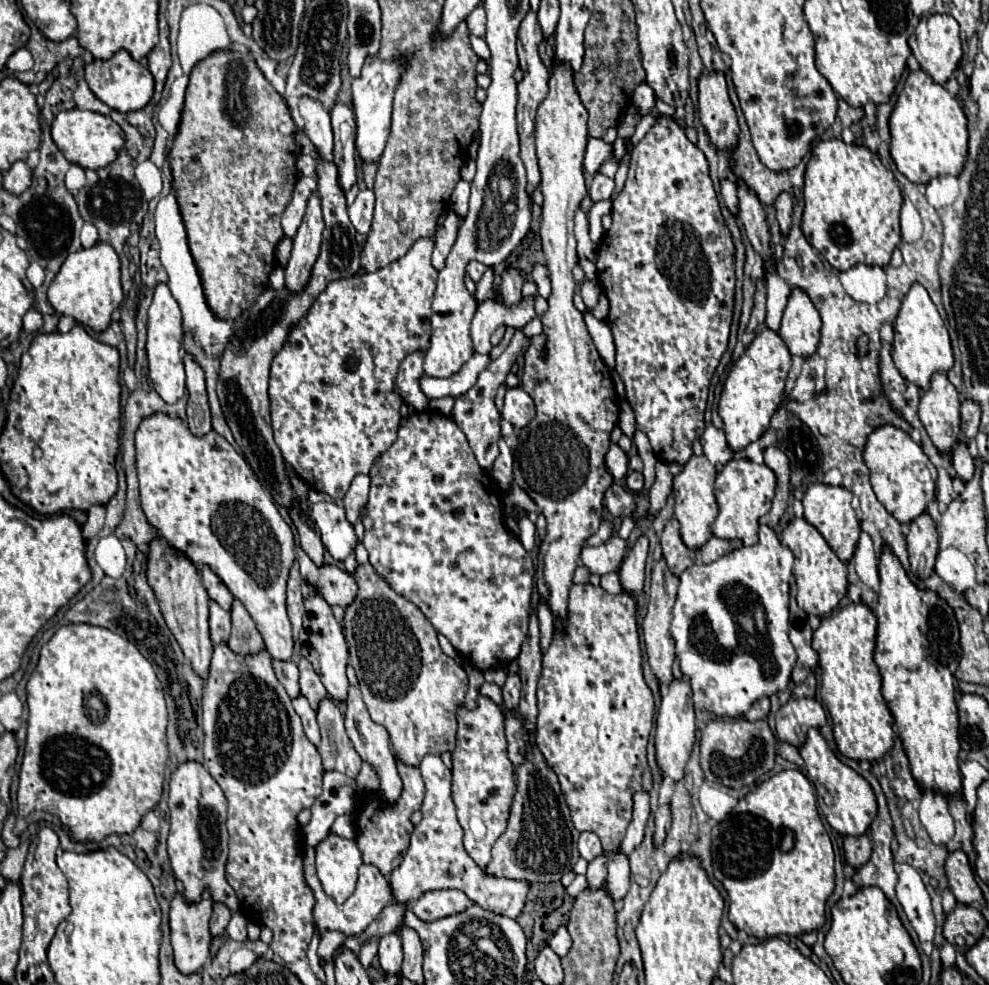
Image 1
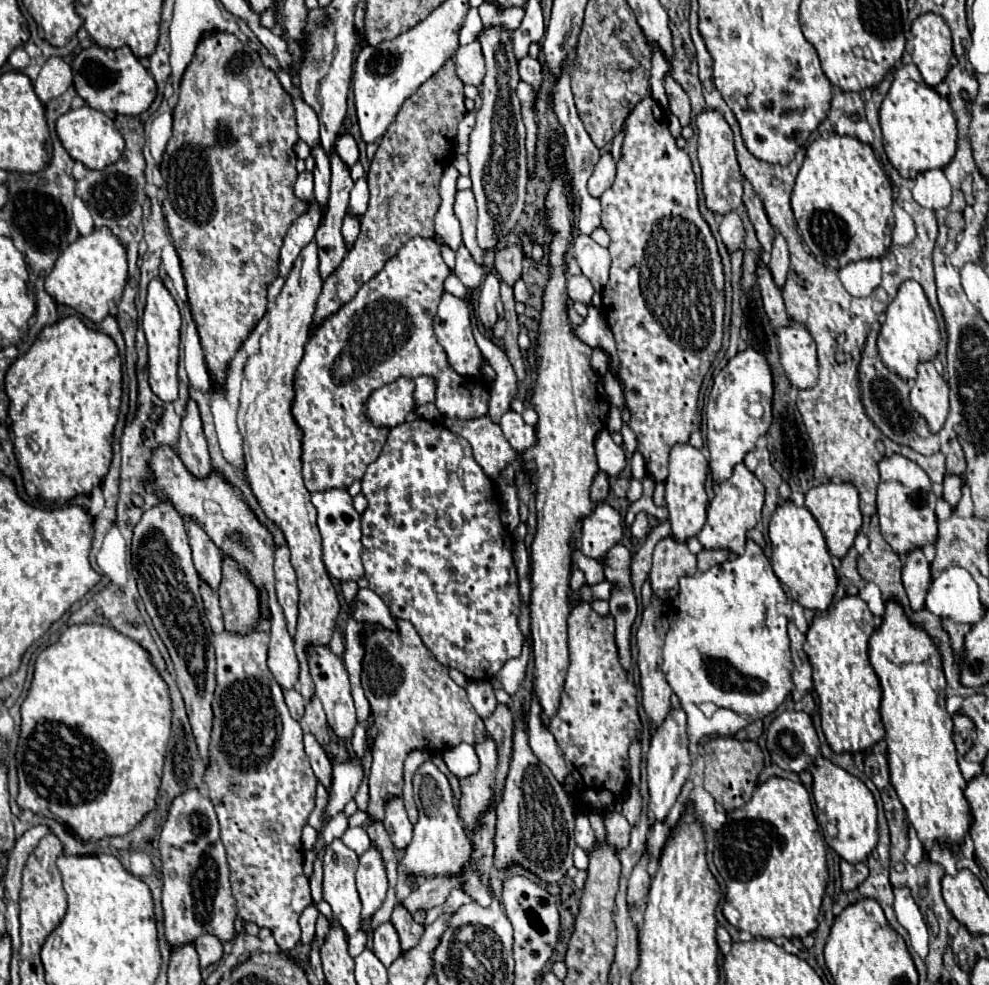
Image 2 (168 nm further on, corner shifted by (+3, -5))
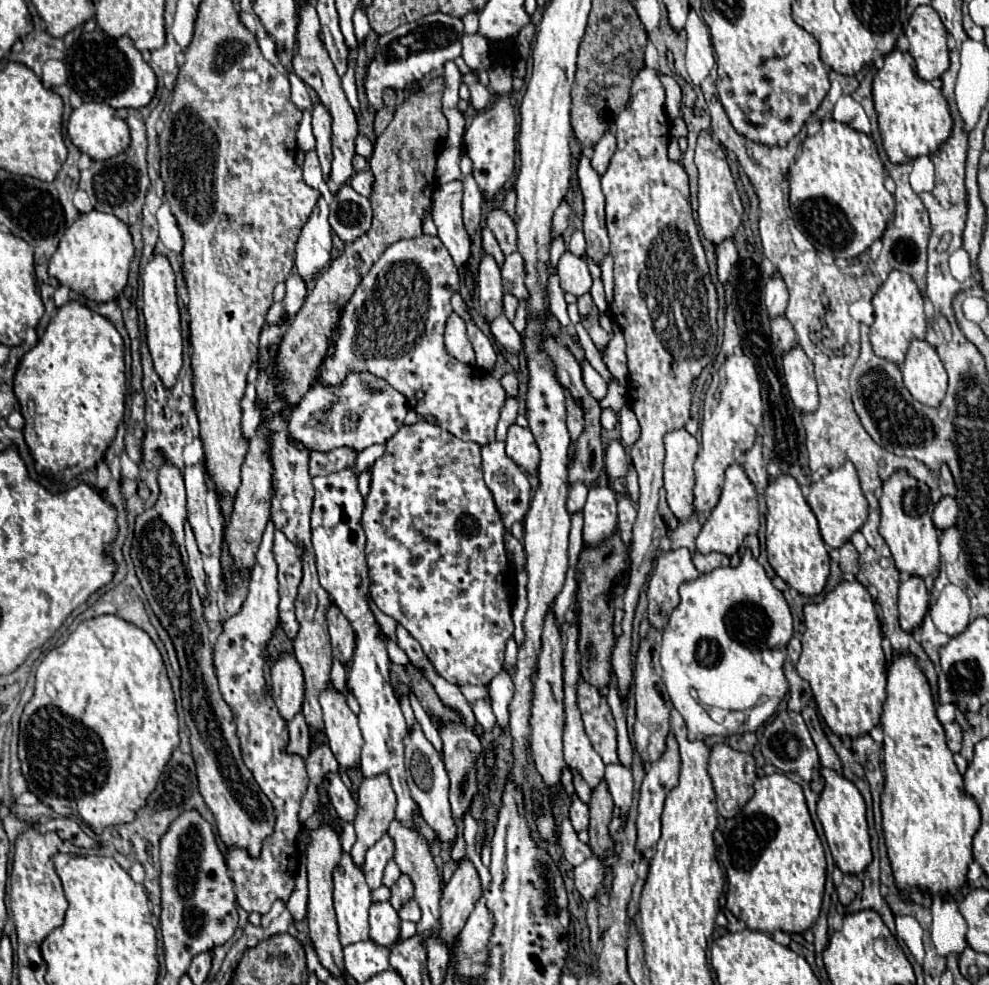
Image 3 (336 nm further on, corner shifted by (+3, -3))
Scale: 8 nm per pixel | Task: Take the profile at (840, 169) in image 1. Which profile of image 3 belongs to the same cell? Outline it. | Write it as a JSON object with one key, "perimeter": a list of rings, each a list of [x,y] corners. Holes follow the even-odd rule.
{"perimeter":[[[833,119],[823,121],[821,129],[803,141],[801,155],[795,159],[795,165],[789,173],[789,203],[793,219],[795,223],[799,223],[799,229],[815,247],[827,249],[833,259],[853,259],[867,251],[875,239],[881,239],[889,223],[887,217],[893,217],[895,199],[883,183],[885,167],[879,159],[873,139]]]}

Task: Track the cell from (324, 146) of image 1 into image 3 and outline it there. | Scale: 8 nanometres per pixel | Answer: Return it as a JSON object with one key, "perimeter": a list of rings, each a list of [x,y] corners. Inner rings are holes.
{"perimeter":[[[321,195],[297,241],[295,269],[305,281],[309,281],[329,263],[329,259],[331,259],[329,205]]]}

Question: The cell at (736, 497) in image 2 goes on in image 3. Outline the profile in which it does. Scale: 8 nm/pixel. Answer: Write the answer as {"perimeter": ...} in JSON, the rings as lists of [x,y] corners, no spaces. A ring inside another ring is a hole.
{"perimeter":[[[733,463],[725,471],[725,483],[723,483],[721,497],[719,497],[715,509],[711,511],[711,515],[707,517],[701,533],[697,535],[697,551],[699,553],[719,551],[719,553],[725,553],[725,555],[731,557],[733,553],[737,553],[743,539],[747,535],[755,535],[757,529],[759,529],[757,489],[751,483],[751,479],[745,475],[743,467],[739,463]]]}

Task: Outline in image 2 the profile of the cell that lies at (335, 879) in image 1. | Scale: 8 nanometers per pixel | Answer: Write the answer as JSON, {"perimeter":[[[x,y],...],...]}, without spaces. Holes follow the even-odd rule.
{"perimeter":[[[335,839],[325,853],[325,879],[323,879],[323,899],[331,905],[333,913],[337,915],[341,927],[347,933],[347,943],[349,943],[349,955],[357,957],[365,945],[367,945],[367,931],[361,925],[361,901],[359,901],[359,893],[355,887],[355,867],[357,867],[357,855],[355,851],[351,851],[349,847],[343,845],[341,839]]]}

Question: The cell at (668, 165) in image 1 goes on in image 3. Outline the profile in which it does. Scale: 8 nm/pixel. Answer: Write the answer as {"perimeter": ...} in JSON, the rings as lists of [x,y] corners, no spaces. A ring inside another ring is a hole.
{"perimeter":[[[641,69],[631,87],[631,99],[625,111],[615,121],[617,135],[617,151],[609,163],[607,173],[601,177],[601,187],[607,199],[605,215],[607,215],[607,231],[611,239],[611,253],[615,259],[615,289],[611,303],[611,317],[621,327],[627,343],[627,369],[629,369],[629,385],[627,385],[627,403],[633,409],[641,435],[629,445],[629,455],[633,467],[639,473],[639,509],[637,521],[633,525],[633,551],[631,551],[631,577],[623,597],[623,635],[617,639],[613,649],[613,667],[619,677],[619,695],[625,697],[631,685],[631,621],[633,611],[639,599],[639,591],[645,583],[645,577],[651,569],[651,561],[657,555],[661,539],[667,535],[667,525],[657,511],[657,493],[663,487],[663,439],[669,431],[683,429],[689,421],[693,387],[705,365],[715,359],[717,351],[717,291],[711,279],[709,263],[705,257],[705,249],[701,245],[699,227],[693,219],[693,209],[689,203],[689,175],[681,161],[671,161],[667,155],[671,121],[663,107],[665,89],[659,81],[659,71]],[[639,275],[647,277],[647,285],[643,285],[643,295],[639,289]]]}

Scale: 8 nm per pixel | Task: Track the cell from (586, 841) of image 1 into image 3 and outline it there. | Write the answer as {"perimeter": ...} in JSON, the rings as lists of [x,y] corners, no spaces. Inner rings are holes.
{"perimeter":[[[573,797],[571,809],[569,809],[569,819],[571,819],[573,829],[575,829],[577,833],[589,827],[589,807],[587,807],[585,803],[581,803],[577,797]]]}

